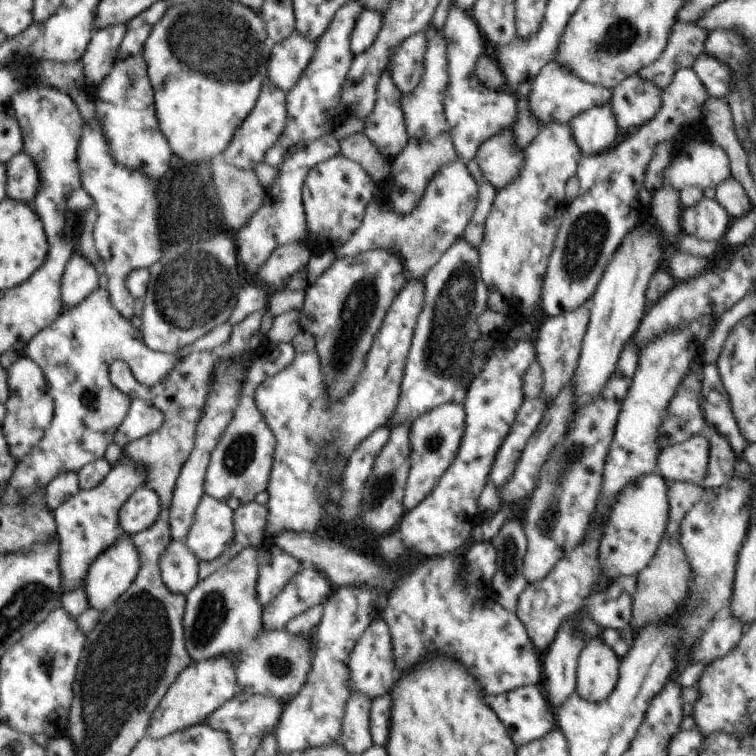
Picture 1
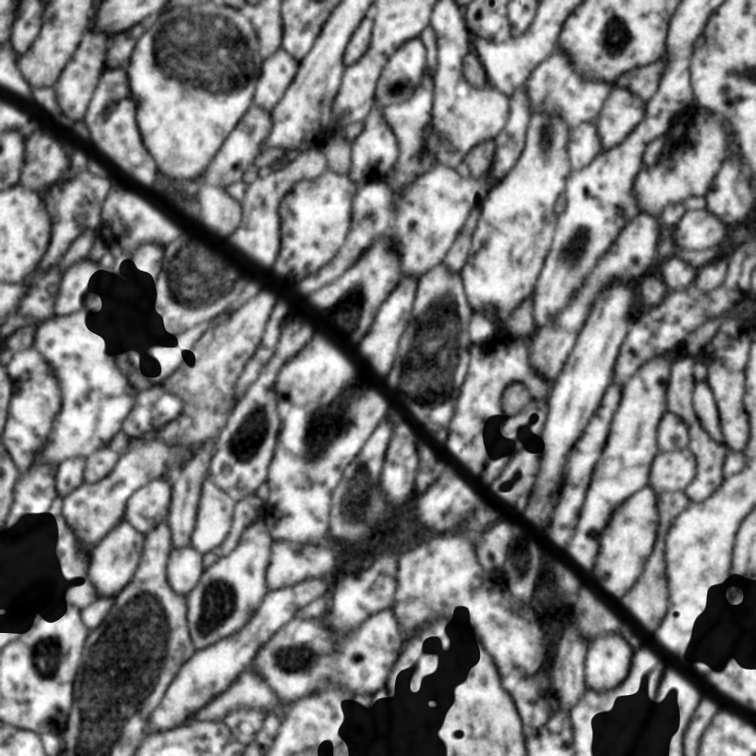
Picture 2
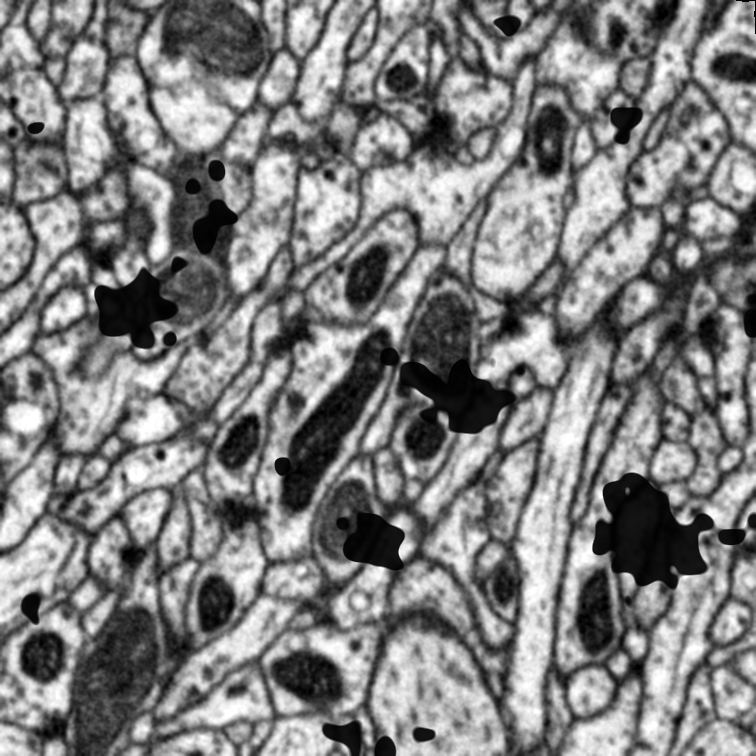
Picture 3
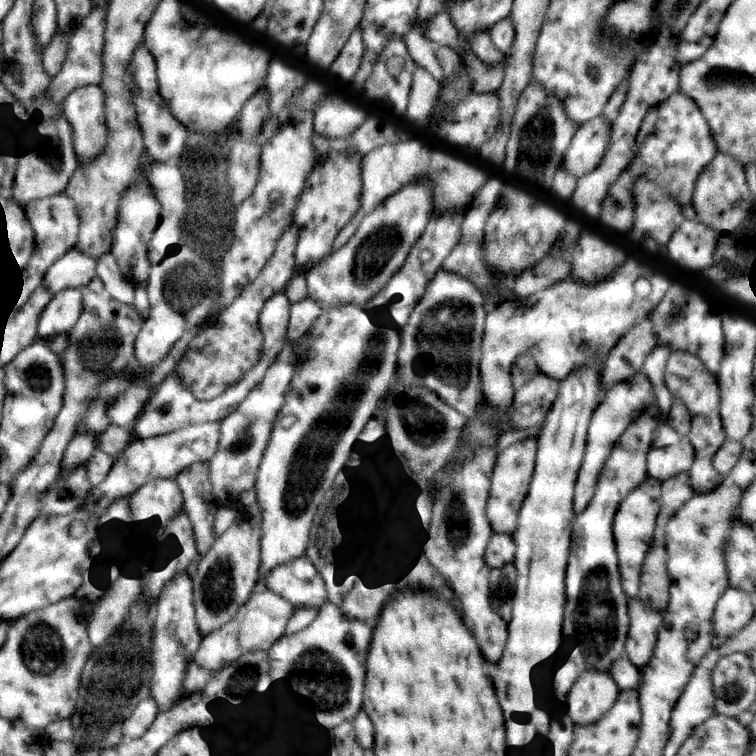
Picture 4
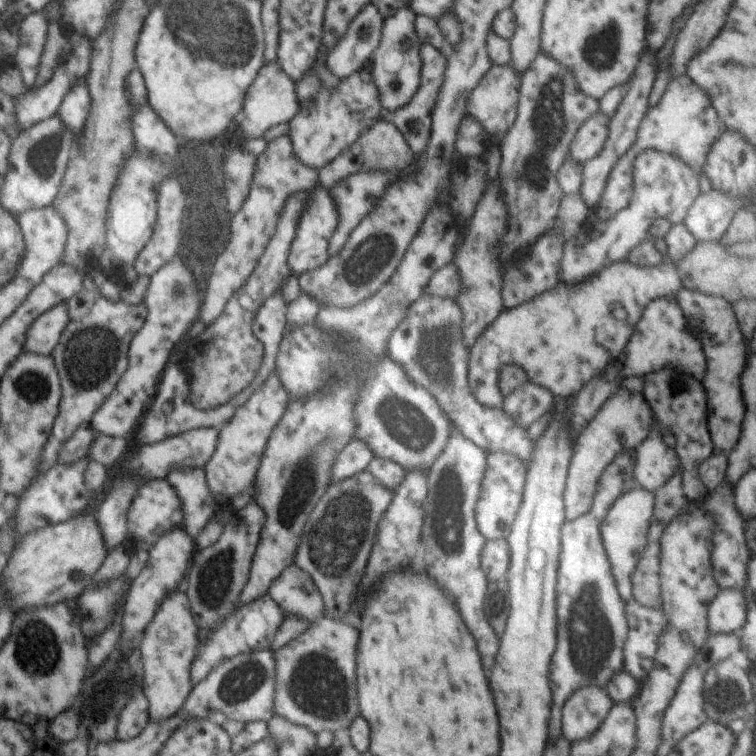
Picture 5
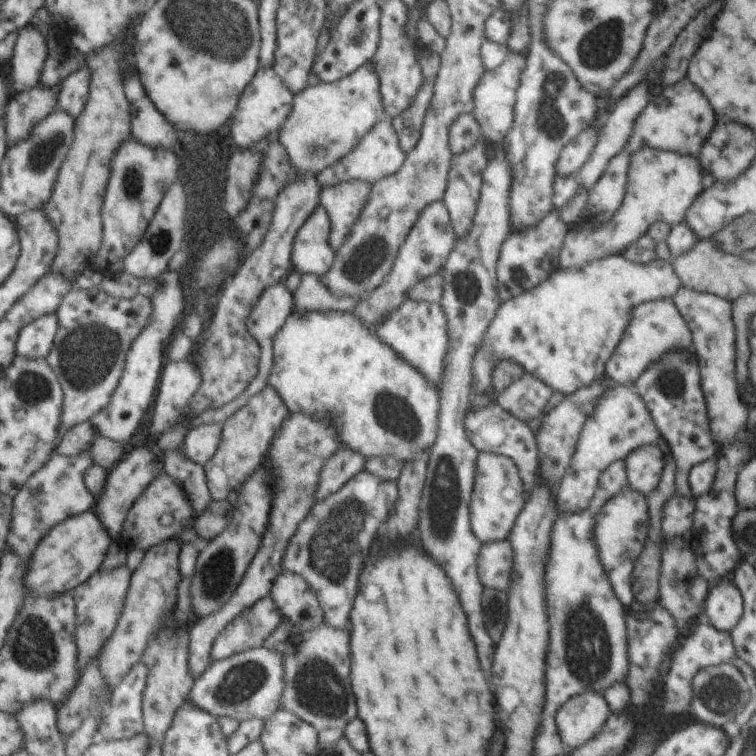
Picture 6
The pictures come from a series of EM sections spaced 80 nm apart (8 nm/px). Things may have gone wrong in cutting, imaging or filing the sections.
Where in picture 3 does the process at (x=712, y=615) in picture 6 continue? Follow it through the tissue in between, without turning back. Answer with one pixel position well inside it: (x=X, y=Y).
(x=734, y=619)

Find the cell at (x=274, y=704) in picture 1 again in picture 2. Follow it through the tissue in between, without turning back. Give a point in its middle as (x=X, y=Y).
(x=245, y=724)

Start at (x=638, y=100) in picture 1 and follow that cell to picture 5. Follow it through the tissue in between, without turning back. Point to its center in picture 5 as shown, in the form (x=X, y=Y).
(x=591, y=139)

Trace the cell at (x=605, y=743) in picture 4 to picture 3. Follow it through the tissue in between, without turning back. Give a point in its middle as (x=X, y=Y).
(x=594, y=752)

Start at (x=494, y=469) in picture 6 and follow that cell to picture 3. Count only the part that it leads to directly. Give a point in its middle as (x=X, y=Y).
(x=507, y=492)

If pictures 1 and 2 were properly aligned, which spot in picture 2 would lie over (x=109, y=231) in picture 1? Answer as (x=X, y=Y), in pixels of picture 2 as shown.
(x=123, y=213)

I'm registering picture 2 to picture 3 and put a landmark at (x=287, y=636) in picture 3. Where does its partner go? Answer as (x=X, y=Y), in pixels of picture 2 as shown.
(x=295, y=626)

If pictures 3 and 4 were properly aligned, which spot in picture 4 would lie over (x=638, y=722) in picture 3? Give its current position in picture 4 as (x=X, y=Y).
(x=641, y=718)

